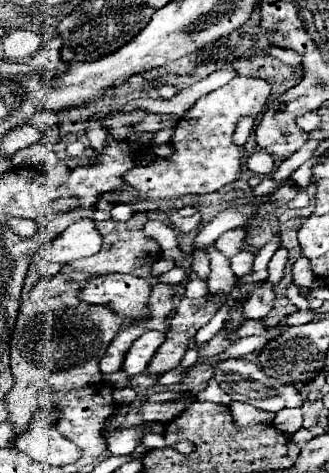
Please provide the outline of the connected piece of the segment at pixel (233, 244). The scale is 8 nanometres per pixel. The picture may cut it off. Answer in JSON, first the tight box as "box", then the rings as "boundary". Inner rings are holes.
{"box":[213,229,247,257],"boundary":[[[233,229],[233,231],[223,233],[223,235],[213,243],[213,247],[215,247],[217,251],[221,251],[225,257],[233,257],[233,255],[237,255],[237,251],[241,251],[243,237],[247,237],[247,231],[245,231],[245,229]]]}

